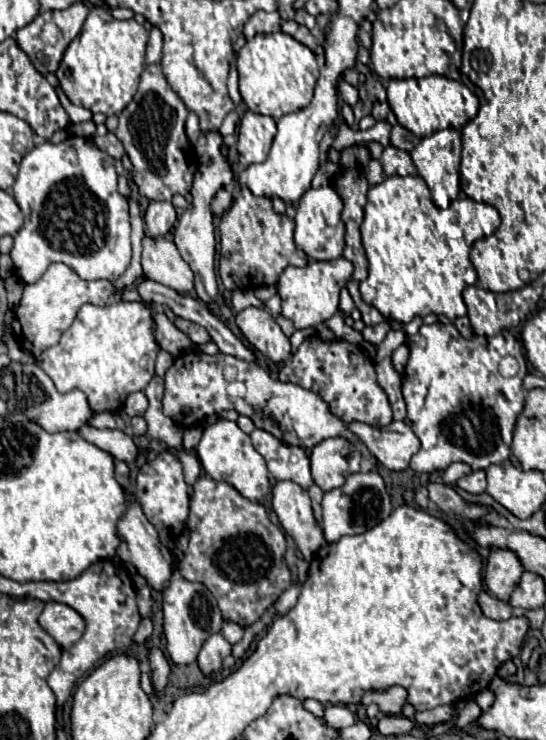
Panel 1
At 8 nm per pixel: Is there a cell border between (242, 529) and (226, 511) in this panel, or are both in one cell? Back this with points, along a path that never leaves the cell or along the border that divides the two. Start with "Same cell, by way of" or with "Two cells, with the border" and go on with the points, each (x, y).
Same cell, by way of (237, 518)

